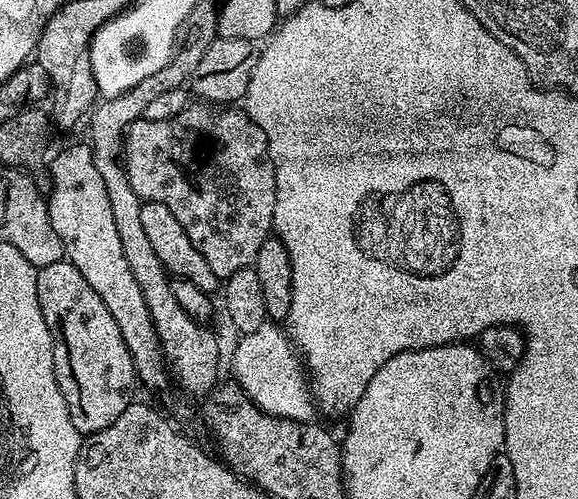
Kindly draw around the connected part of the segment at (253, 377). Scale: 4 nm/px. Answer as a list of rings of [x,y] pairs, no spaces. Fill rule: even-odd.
[[[268,322],[263,324],[253,334],[248,336],[240,335],[238,337],[239,345],[235,348],[235,357],[231,364],[235,367],[234,383],[242,388],[247,397],[262,411],[270,416],[280,416],[283,420],[297,420],[300,422],[311,422],[316,419],[317,405],[312,397],[309,387],[309,376],[305,371],[305,365],[301,359],[300,353],[294,344],[291,343],[291,337],[278,323]]]

